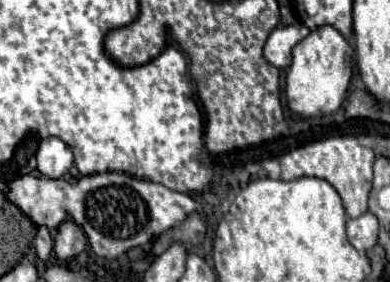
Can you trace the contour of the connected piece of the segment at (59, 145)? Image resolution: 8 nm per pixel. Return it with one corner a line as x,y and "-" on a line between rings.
45,138
37,150
37,170
47,178
61,178
73,164
71,148
59,138

